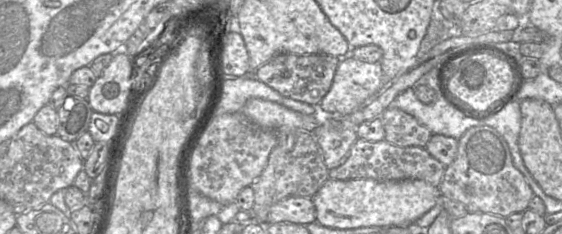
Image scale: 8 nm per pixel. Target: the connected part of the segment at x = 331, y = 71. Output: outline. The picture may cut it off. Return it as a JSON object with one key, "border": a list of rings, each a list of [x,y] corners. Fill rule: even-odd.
{"border":[[[278,54],[256,69],[255,77],[285,97],[316,105],[331,88],[340,59],[326,54]]]}

